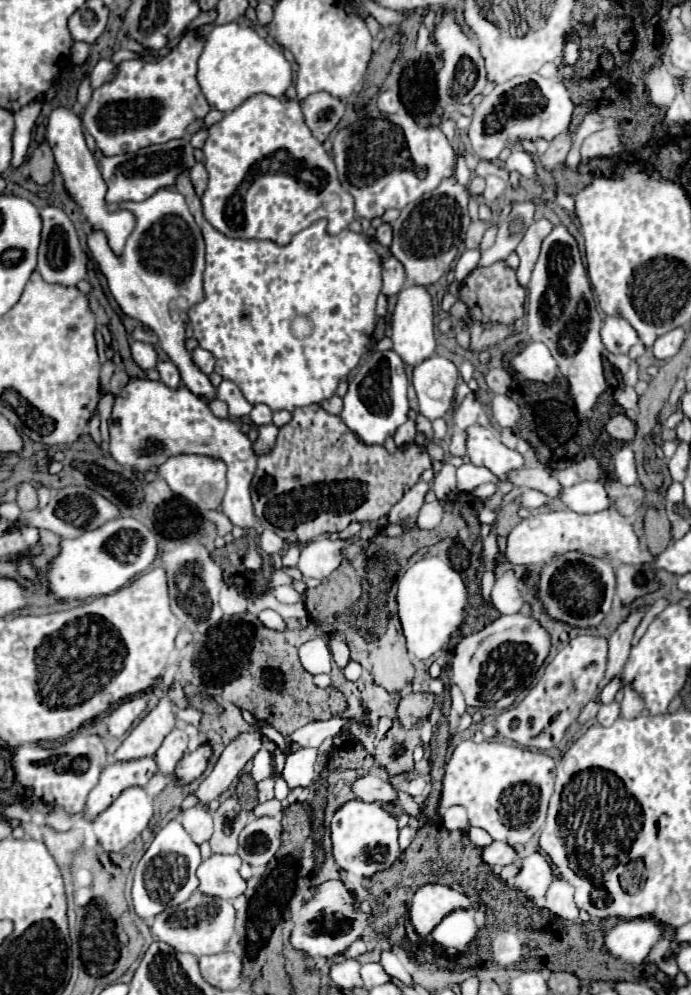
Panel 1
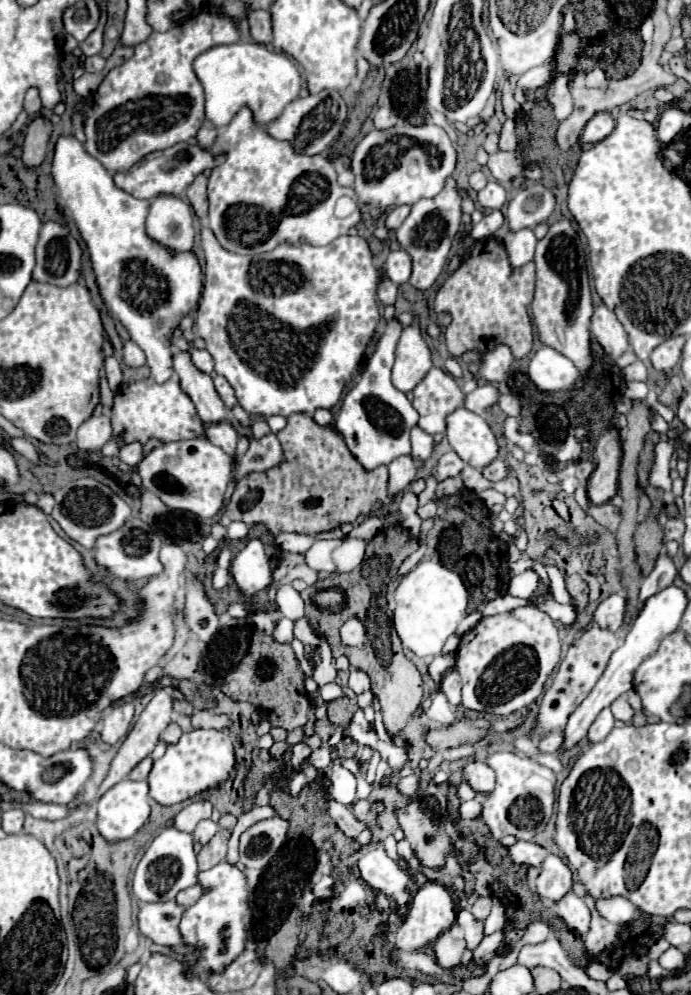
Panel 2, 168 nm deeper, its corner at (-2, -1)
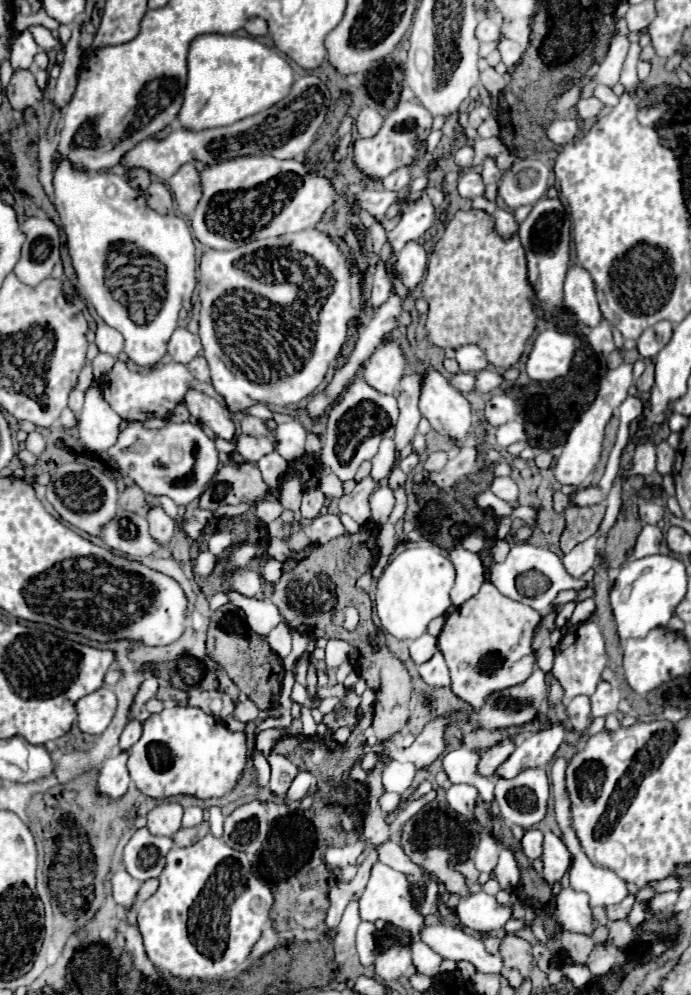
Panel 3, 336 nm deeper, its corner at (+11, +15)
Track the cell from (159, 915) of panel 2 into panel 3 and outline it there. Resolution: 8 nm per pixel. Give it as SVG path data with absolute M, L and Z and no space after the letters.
M122 866L112 874L110 882L112 882L112 896L114 896L116 904L120 904L122 908L130 906L134 902L134 898L136 898L140 882L136 878L128 876L128 872L124 872Z

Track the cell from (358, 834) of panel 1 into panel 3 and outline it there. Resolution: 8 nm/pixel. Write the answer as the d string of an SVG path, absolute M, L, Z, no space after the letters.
M382 862L374 864L372 876L370 876L370 880L368 880L358 902L360 902L360 918L366 920L366 922L382 920L382 922L394 924L394 926L402 928L404 932L408 932L412 938L424 926L424 914L420 910L420 902L412 894L412 884L408 882L408 878L402 872L396 872Z

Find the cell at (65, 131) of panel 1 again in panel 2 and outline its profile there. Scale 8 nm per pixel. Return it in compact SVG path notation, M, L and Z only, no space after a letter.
M71 134L59 136L53 156L53 180L59 202L71 212L83 240L87 242L101 296L111 312L141 346L151 376L163 384L173 378L169 336L179 320L197 308L203 274L193 252L173 254L145 234L147 200L133 198L113 184L103 164L85 152L85 146Z

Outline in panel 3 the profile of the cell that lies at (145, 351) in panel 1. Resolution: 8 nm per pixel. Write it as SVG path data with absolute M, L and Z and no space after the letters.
M100 322L96 328L96 346L100 352L118 356L124 348L124 338L120 336L120 332L116 332L114 328Z

